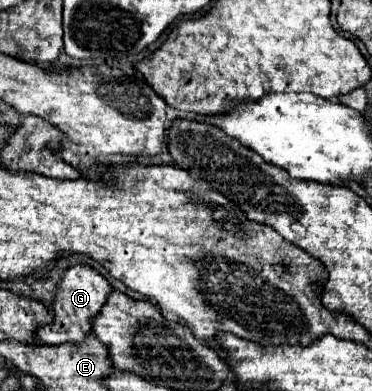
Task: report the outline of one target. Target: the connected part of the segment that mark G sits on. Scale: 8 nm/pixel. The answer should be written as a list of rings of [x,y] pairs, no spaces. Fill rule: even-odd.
[[[75,265],[75,267],[67,269],[65,277],[59,285],[55,303],[53,303],[55,321],[37,331],[39,343],[45,343],[45,345],[81,343],[93,331],[91,319],[101,311],[101,307],[105,305],[111,291],[113,291],[113,287],[109,285],[109,281],[103,275],[99,275],[95,269],[91,269],[89,265]]]

